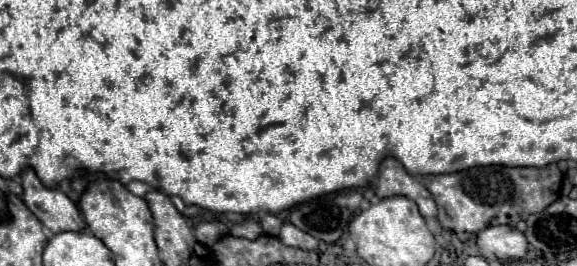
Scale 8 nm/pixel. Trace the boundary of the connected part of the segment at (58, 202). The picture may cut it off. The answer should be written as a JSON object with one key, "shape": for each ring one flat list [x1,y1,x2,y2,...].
{"shape":[[31,167,21,173,21,179,25,205,51,233,85,229,85,221,81,219,79,209,71,199,67,199,65,193,61,193,57,187,45,187]]}

